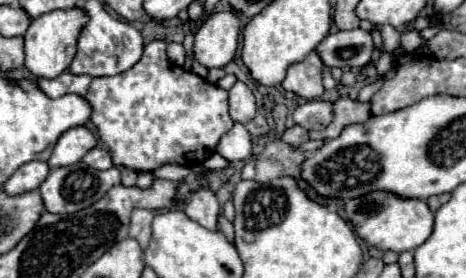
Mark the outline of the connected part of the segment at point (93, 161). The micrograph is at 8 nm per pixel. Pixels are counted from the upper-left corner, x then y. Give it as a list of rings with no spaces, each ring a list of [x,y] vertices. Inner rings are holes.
[[[99,147],[91,149],[91,151],[83,157],[83,161],[85,161],[89,167],[93,167],[93,169],[109,169],[109,167],[113,167],[113,159],[111,159],[109,151],[107,151],[107,149],[99,149]]]

